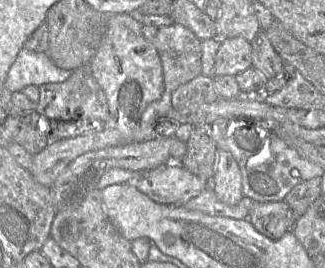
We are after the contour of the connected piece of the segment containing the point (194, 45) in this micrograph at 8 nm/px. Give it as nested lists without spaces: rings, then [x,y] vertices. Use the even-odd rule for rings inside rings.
[[[180,24],[143,26],[142,35],[156,48],[163,68],[164,88],[171,93],[201,75],[202,40]]]

